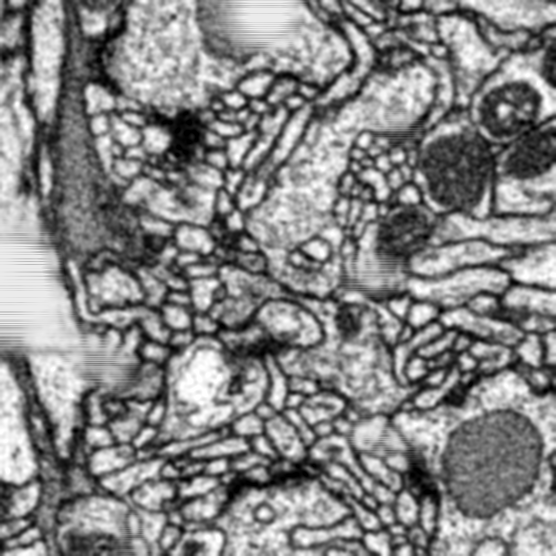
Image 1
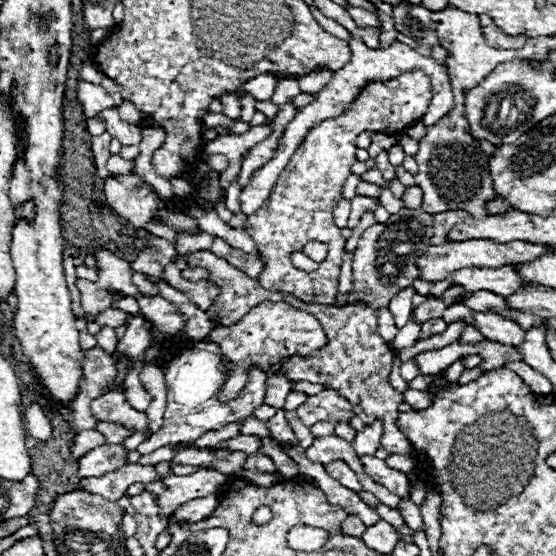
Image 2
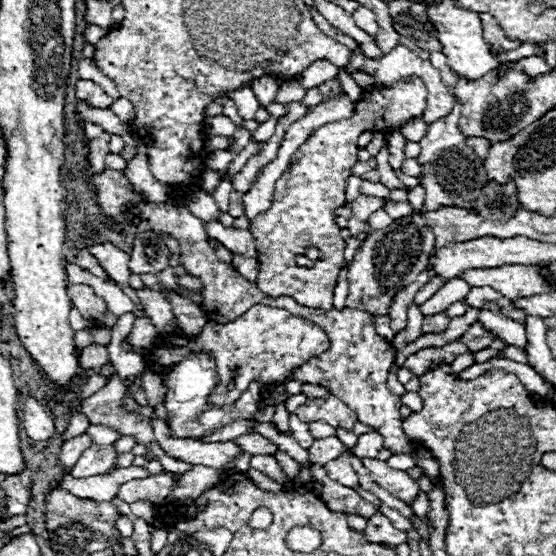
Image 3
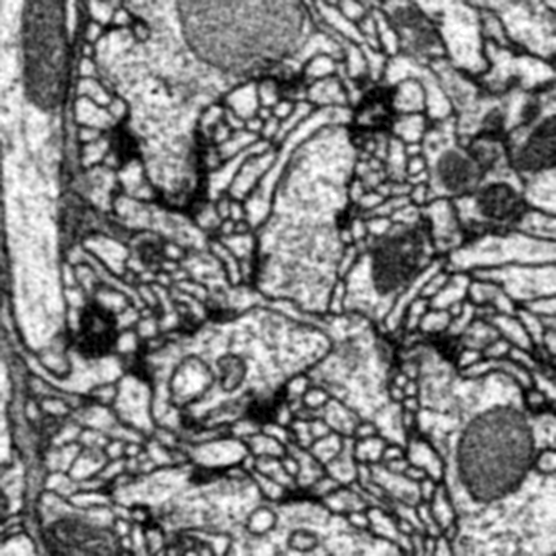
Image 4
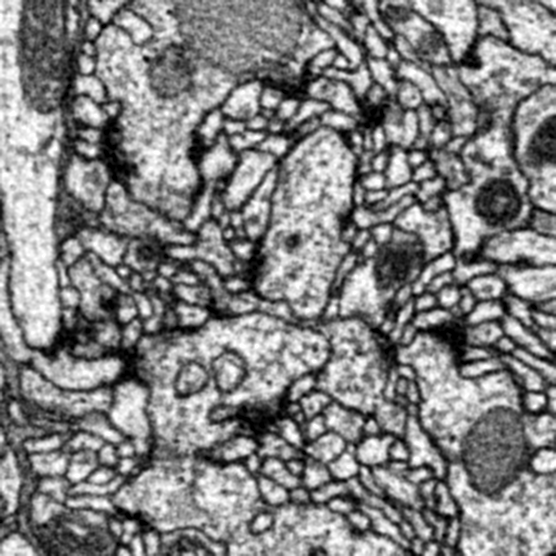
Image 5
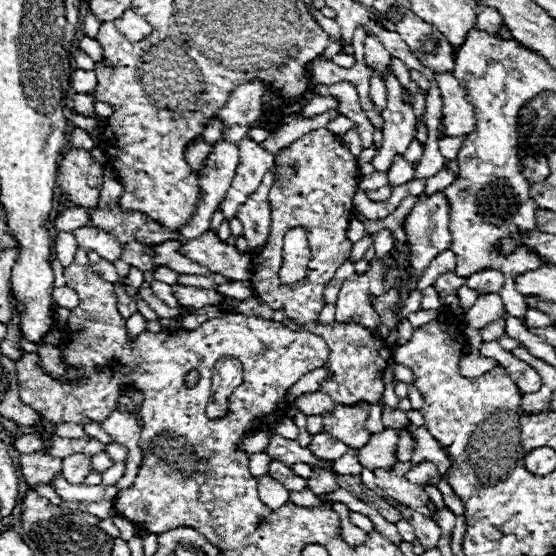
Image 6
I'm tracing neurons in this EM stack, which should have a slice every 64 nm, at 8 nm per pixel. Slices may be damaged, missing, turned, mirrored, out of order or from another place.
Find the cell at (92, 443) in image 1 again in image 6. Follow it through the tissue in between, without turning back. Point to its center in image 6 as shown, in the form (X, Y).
(36, 469)

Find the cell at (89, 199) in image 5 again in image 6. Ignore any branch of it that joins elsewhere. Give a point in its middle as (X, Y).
(79, 176)

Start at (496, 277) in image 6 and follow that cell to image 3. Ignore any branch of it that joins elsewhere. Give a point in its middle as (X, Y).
(483, 298)

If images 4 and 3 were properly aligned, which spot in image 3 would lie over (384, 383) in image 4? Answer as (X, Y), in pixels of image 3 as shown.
(384, 383)

